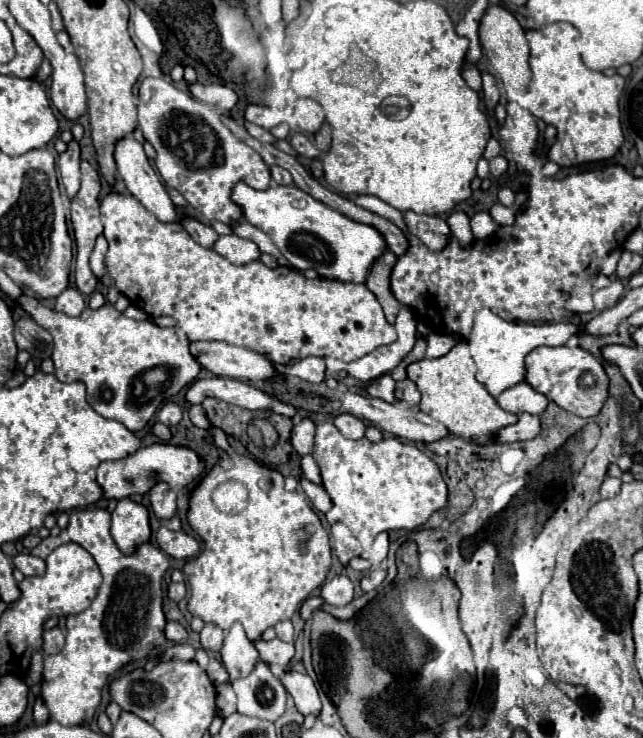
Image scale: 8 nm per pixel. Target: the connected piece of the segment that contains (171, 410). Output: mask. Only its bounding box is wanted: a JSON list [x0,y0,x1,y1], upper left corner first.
[158,402,182,426]

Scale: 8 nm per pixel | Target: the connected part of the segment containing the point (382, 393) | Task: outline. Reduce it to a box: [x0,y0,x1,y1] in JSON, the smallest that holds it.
[368,374,396,404]

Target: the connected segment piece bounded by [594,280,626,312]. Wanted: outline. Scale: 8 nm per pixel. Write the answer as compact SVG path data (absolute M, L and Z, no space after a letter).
M614 280L608 288L602 288L602 290L596 290L594 292L594 306L596 306L596 312L602 312L606 308L610 308L612 304L618 302L618 298L624 294L626 286L624 282L620 280Z

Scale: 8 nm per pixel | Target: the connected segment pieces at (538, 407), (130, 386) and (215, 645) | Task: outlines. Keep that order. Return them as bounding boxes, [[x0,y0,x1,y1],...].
[[496,382,548,416],[18,296,202,432],[200,624,224,652]]

